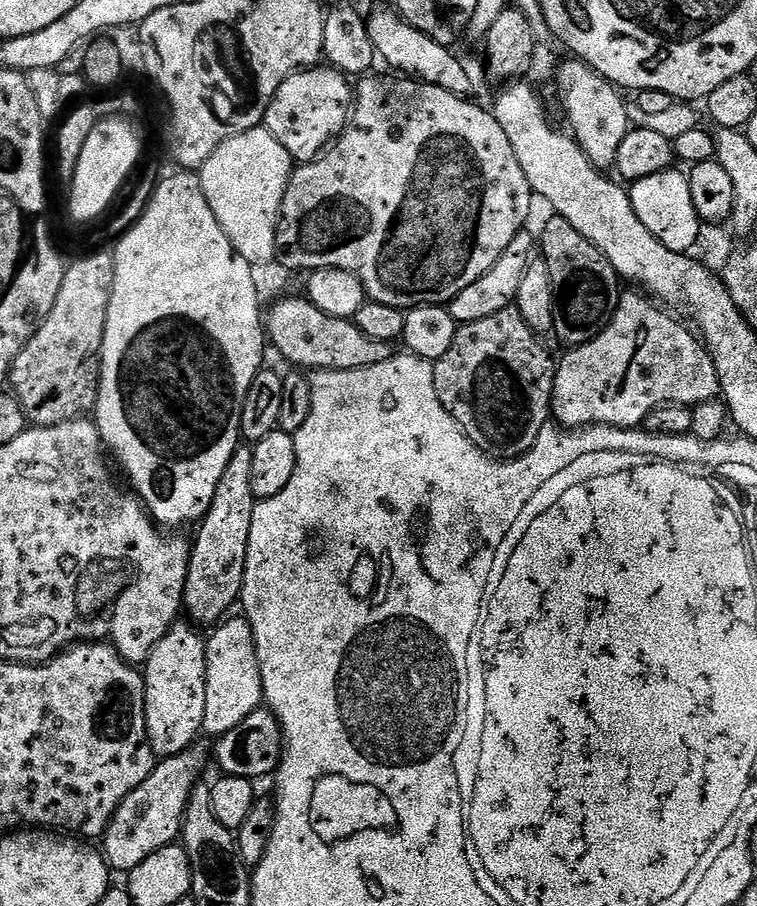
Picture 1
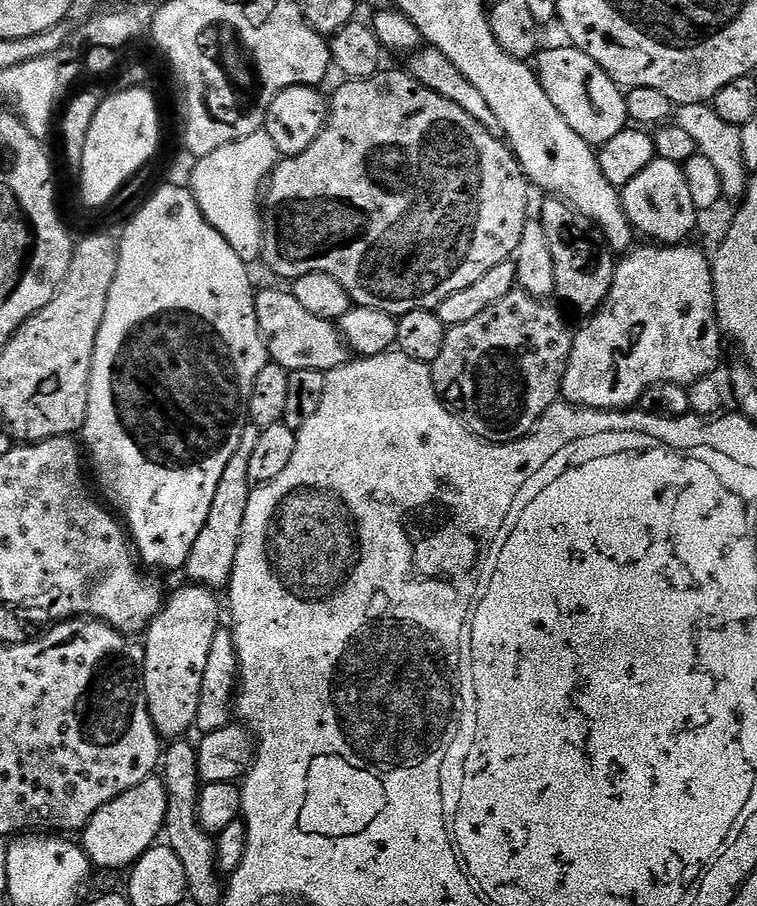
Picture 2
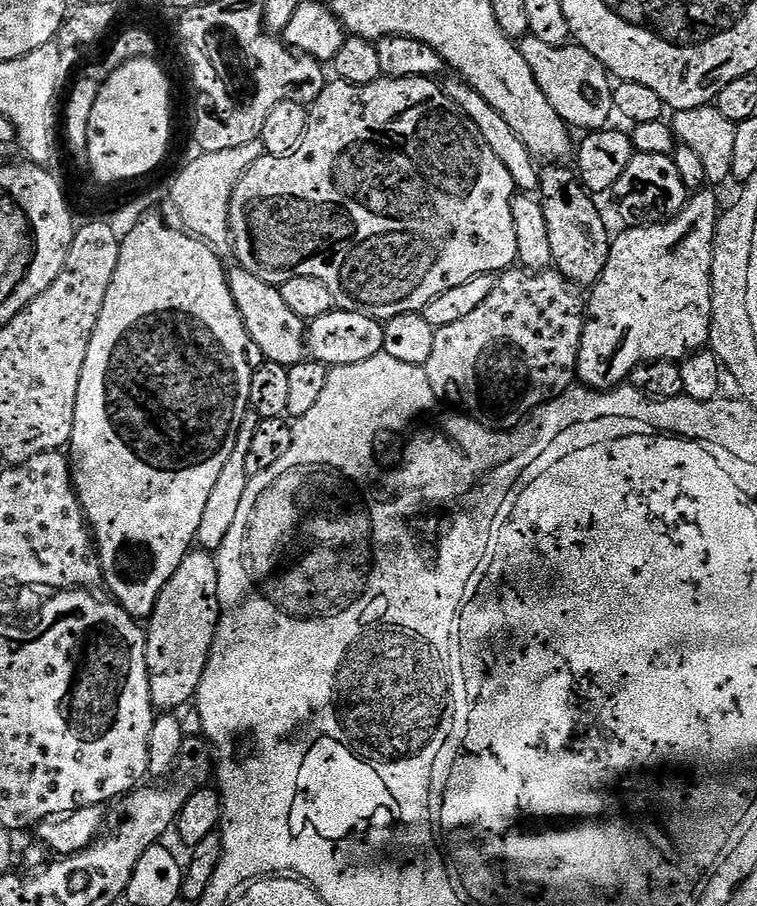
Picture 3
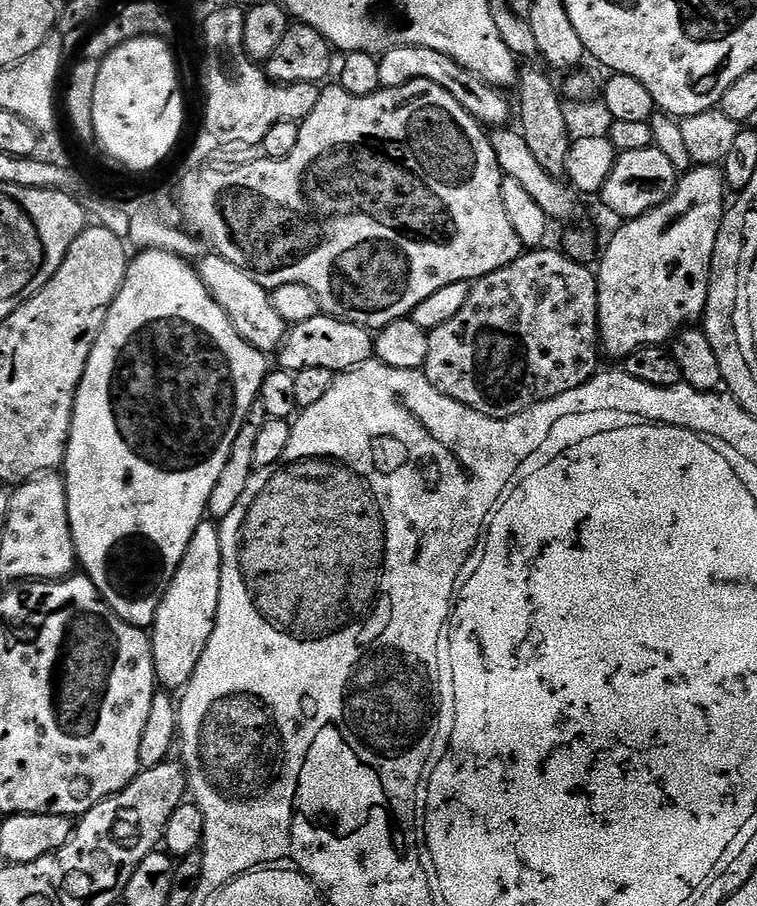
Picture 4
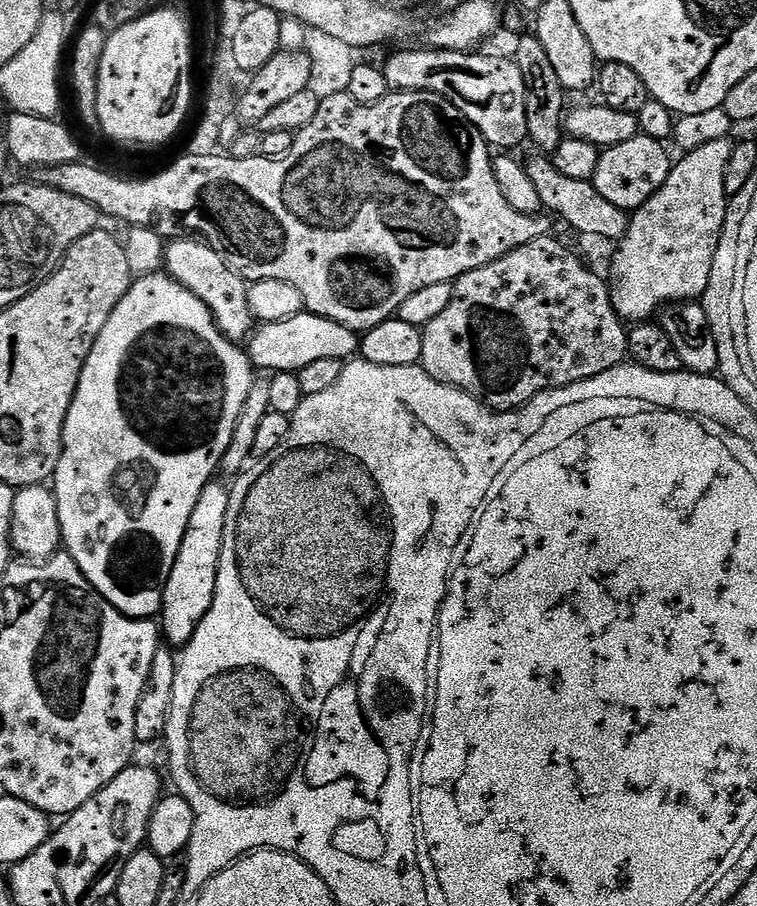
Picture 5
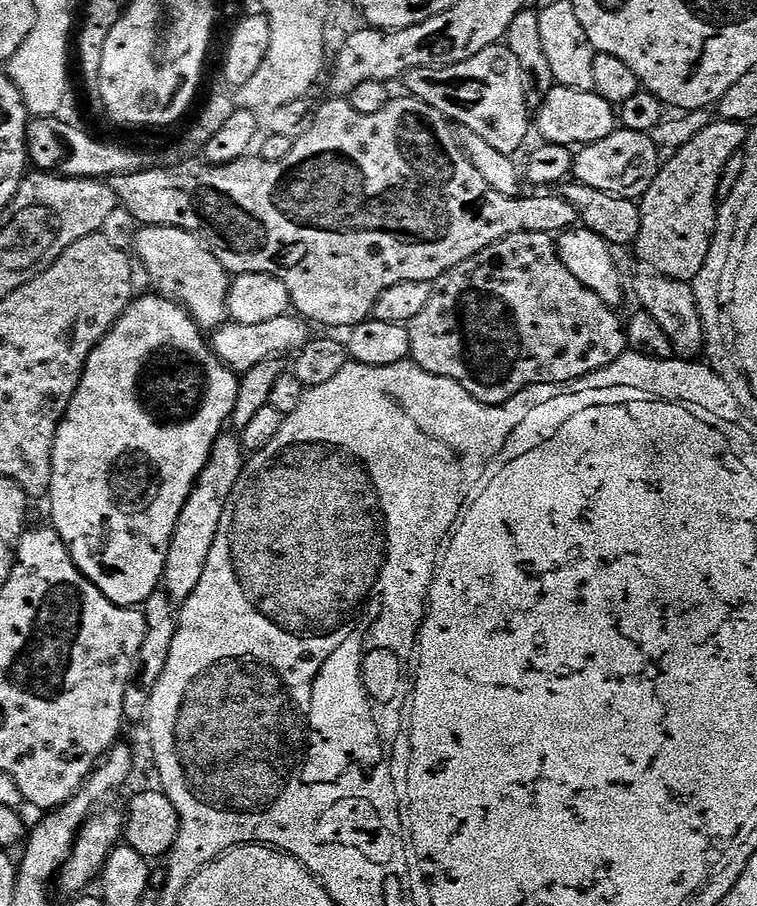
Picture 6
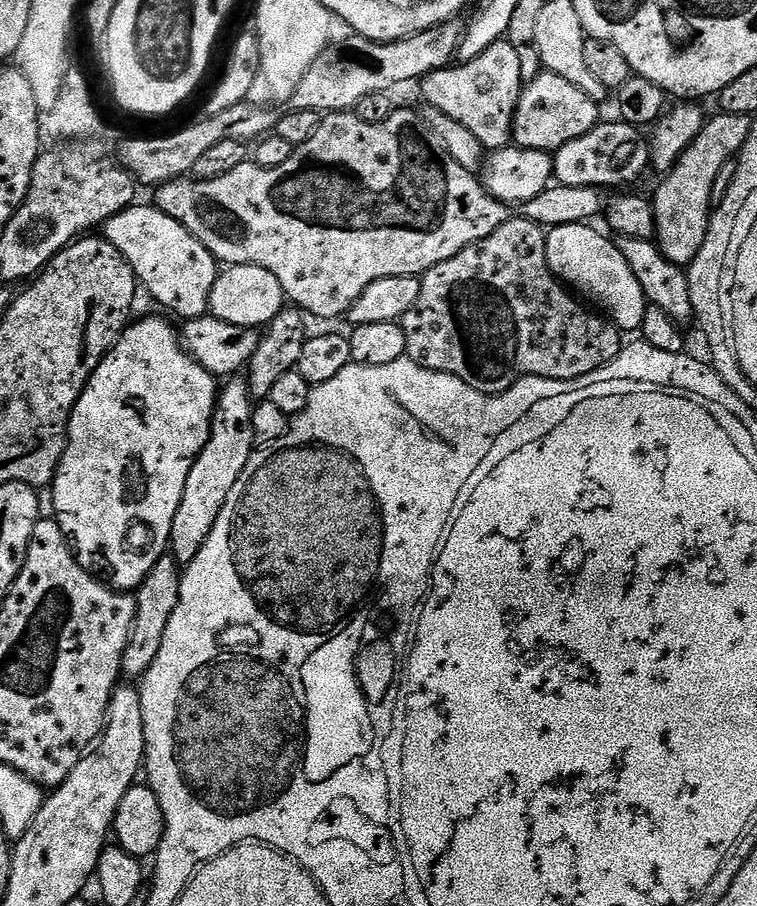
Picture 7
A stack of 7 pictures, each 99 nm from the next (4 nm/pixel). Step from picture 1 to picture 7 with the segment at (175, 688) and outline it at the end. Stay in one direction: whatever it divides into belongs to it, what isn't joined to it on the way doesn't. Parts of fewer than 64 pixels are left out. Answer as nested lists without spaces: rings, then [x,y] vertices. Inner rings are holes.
[[[232,378],[225,384],[228,385],[219,389],[216,398],[216,412],[212,415],[210,438],[198,454],[190,470],[190,478],[186,478],[186,490],[182,490],[182,502],[178,506],[178,514],[174,514],[170,552],[181,566],[188,565],[196,557],[198,550],[202,550],[206,538],[210,538],[210,530],[214,530],[214,522],[218,522],[218,514],[222,506],[226,506],[230,490],[234,490],[234,482],[238,482],[242,470],[246,470],[246,462],[254,451],[254,401],[248,392],[247,379]]]

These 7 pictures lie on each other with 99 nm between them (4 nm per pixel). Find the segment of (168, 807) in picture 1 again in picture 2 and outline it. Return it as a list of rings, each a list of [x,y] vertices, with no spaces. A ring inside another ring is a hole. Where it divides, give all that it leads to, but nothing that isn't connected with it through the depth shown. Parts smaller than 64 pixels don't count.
[[[156,774],[147,776],[142,782],[138,782],[138,786],[111,800],[106,806],[102,806],[102,810],[98,810],[98,814],[94,814],[94,818],[90,818],[88,825],[82,829],[84,853],[97,869],[131,869],[142,858],[142,854],[146,854],[146,850],[154,847],[163,833],[167,805],[168,795],[163,779]]]

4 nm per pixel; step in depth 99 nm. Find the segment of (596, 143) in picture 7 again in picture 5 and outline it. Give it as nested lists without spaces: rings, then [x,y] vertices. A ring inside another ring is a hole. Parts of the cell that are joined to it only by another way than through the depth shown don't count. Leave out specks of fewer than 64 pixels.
[[[641,134],[630,138],[630,142],[622,142],[613,148],[603,149],[598,158],[598,166],[592,175],[592,185],[598,190],[598,194],[602,194],[602,198],[606,198],[606,202],[614,202],[614,206],[625,210],[640,208],[664,185],[670,174],[674,160],[673,157],[668,157],[668,152],[664,148],[666,147],[661,141]]]

